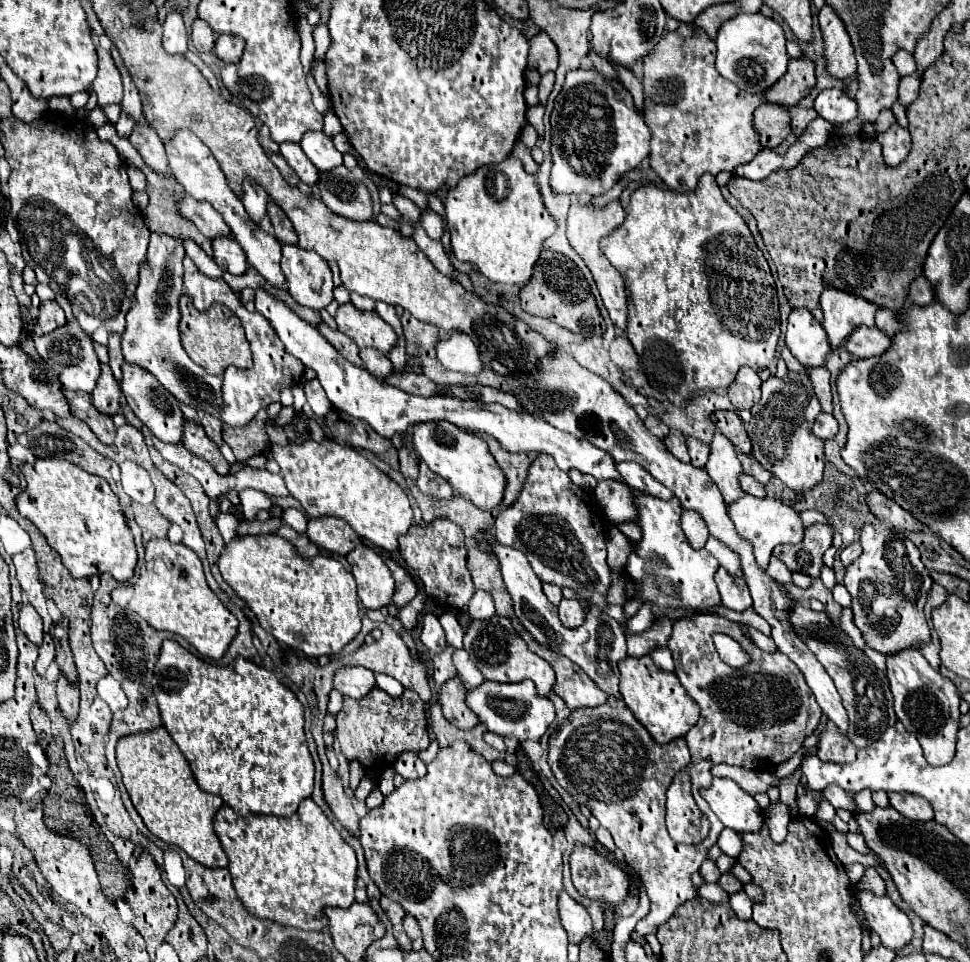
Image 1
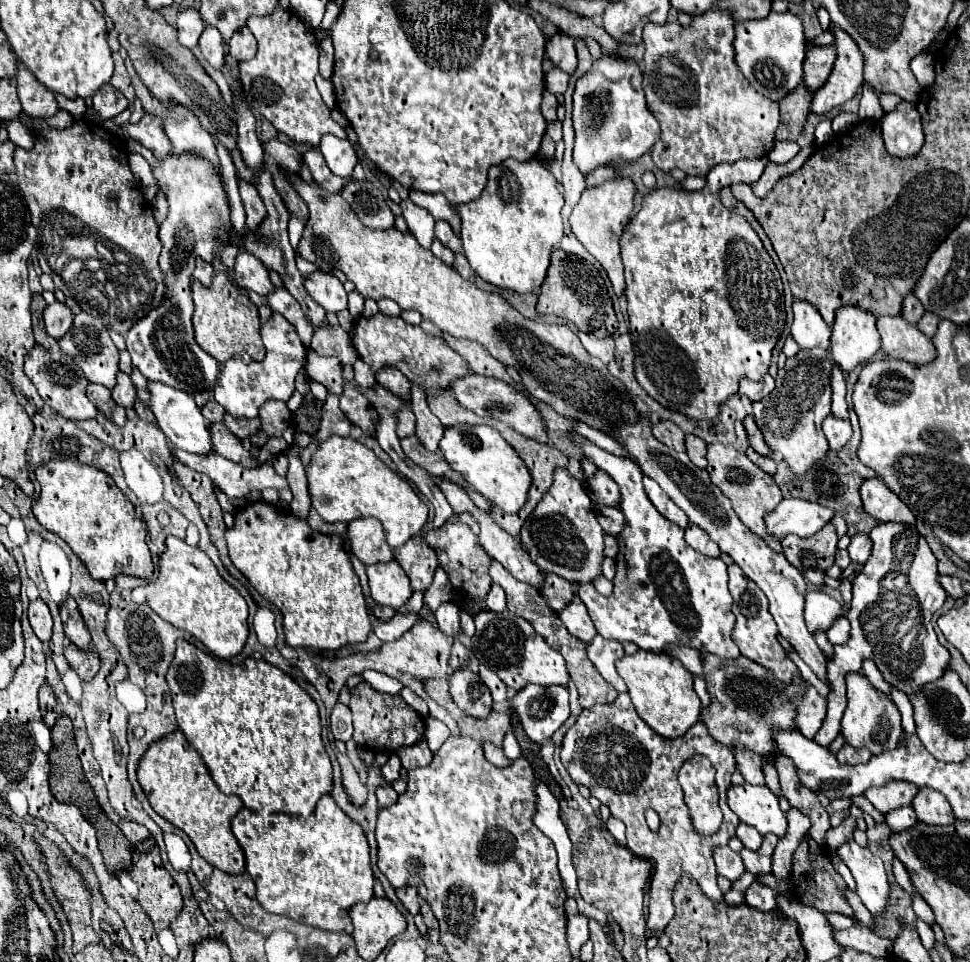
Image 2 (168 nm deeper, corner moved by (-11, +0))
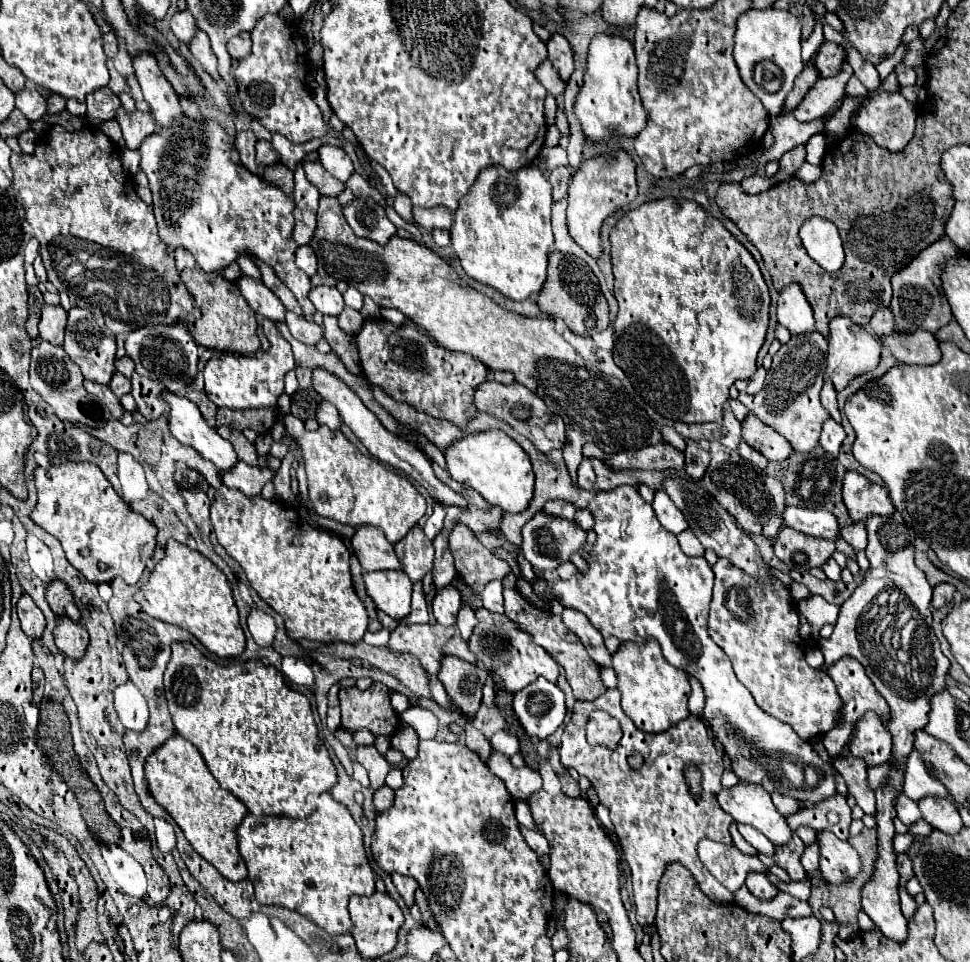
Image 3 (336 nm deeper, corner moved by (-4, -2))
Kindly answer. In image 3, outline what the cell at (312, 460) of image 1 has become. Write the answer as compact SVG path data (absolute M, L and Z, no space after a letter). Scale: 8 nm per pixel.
M320 426L316 432L308 432L302 428L294 438L302 448L310 502L320 516L354 528L364 524L382 528L392 544L402 540L424 516L426 500L406 476L386 468L372 456L364 456L340 430L332 432L328 426Z

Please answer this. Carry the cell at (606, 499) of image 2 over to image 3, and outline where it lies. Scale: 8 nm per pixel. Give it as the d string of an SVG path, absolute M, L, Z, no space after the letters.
M584 458L578 466L578 484L584 488L584 490L590 490L592 484L594 484L596 476L594 476L594 470L592 470L592 464L590 464L590 458Z

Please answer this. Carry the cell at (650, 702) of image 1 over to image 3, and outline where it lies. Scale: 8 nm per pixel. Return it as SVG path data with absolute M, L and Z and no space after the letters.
M654 638L646 644L622 642L620 648L612 654L612 668L616 670L618 690L622 692L622 710L642 732L666 732L666 728L690 716L688 674L666 662L660 644Z

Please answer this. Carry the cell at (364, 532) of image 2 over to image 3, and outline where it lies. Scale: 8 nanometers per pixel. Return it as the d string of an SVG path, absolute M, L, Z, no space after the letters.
M360 526L352 538L352 548L366 572L372 570L400 570L402 564L394 546L386 540L384 532L376 526Z

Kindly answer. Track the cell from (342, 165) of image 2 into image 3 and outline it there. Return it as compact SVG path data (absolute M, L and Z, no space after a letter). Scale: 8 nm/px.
M322 146L318 150L320 154L320 162L322 166L338 180L346 182L352 172L354 172L354 166L352 166L352 160L348 158L348 154L342 150L342 148L334 148L334 146Z

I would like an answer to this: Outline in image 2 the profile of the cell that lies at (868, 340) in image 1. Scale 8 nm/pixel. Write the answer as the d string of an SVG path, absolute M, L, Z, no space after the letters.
M881 316L877 320L877 330L881 334L881 350L889 358L911 364L925 364L935 358L931 340L901 316Z

